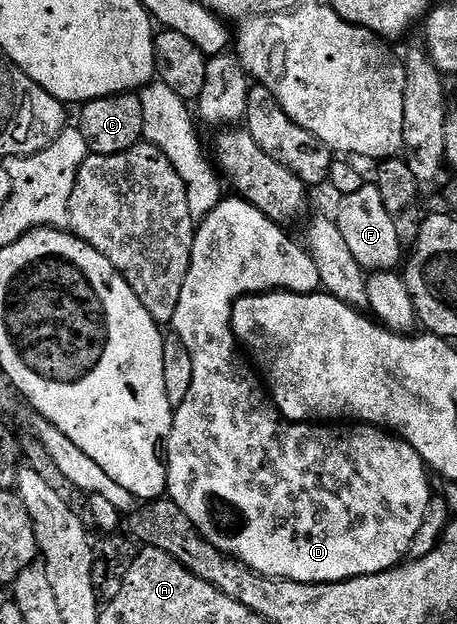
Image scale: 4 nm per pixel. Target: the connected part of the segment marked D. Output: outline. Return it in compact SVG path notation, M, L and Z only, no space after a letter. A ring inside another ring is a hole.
M230 195L221 200L219 205L195 228L192 259L188 267L188 275L184 275L184 288L180 290L180 303L176 306L176 315L172 322L172 333L183 341L184 347L191 353L192 385L184 401L174 409L172 431L169 439L166 440L164 456L168 497L195 525L199 535L208 543L212 543L212 547L216 547L227 557L235 557L236 560L243 561L250 569L263 573L265 577L279 577L305 585L347 581L353 577L371 577L393 569L407 560L413 540L417 537L420 525L424 523L424 513L432 496L431 474L421 455L408 442L387 430L361 423L299 423L286 420L275 407L263 378L256 372L255 366L240 352L240 346L234 337L234 329L230 325L234 302L253 293L275 291L317 293L322 289L320 271L316 271L316 263L310 257L310 250L299 242L298 246L282 229L285 228L279 222L264 215L252 203L243 201L237 195Z

